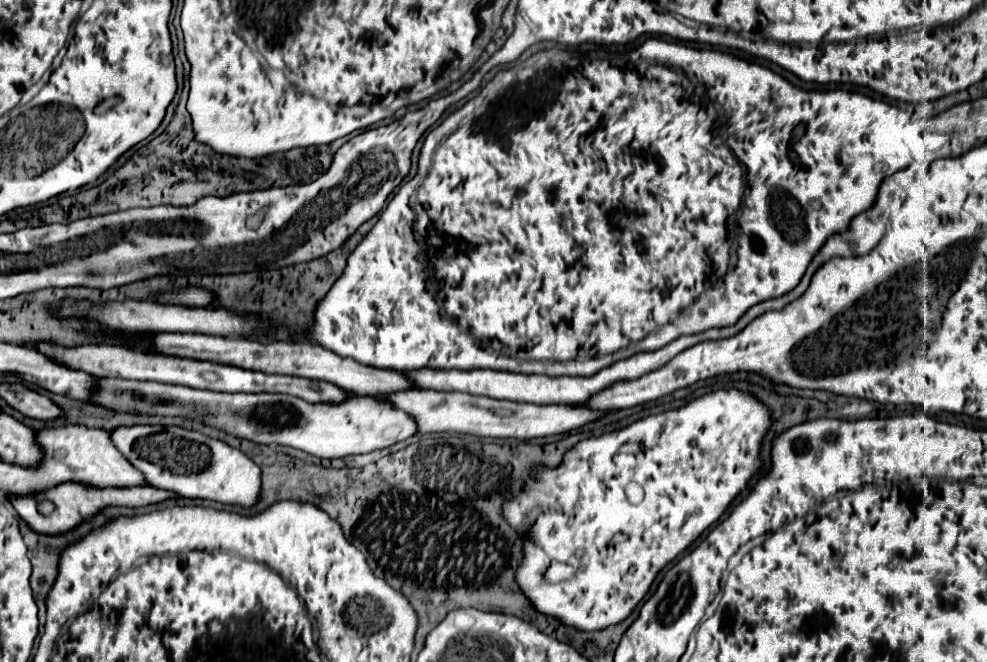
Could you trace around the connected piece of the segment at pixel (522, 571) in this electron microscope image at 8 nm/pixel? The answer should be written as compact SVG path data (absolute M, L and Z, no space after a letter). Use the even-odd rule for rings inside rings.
M718 390L712 394L706 394L698 400L692 400L690 404L682 406L680 410L670 410L664 414L656 414L656 416L648 416L644 420L634 422L628 428L598 436L598 438L588 438L582 440L580 444L576 444L570 452L566 452L564 462L556 468L556 470L544 470L542 466L538 466L532 476L536 482L532 482L530 486L526 486L526 490L522 490L514 500L504 504L504 518L510 522L510 526L518 528L520 532L528 532L528 538L524 542L524 560L516 572L516 582L522 588L522 592L530 598L530 602L536 606L538 612L554 616L558 620L562 620L568 626L576 626L580 630L602 630L606 626L618 624L622 622L636 606L638 602L646 596L650 584L654 582L656 574L670 562L674 560L680 552L684 552L706 528L710 528L728 508L728 504L746 488L748 480L752 478L752 474L760 468L760 442L762 436L766 434L766 430L770 428L770 412L764 404L760 404L754 396L746 394L746 392L738 392L738 390ZM626 444L638 444L642 450L640 452L630 452L626 454L622 450L622 446ZM628 482L636 482L644 488L644 500L640 504L630 504L626 500L626 484ZM558 562L558 564L568 564L574 568L574 574L570 578L564 580L548 580L546 572L548 568Z

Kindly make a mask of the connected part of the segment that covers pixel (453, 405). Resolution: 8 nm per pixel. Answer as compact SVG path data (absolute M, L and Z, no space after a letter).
M406 390L384 396L396 408L412 414L418 422L420 432L458 432L490 438L518 438L532 440L544 436L558 436L576 428L582 428L588 422L600 420L606 416L604 410L592 410L588 406L538 406L512 400L494 400L484 396L472 396L464 392L436 392L436 390Z

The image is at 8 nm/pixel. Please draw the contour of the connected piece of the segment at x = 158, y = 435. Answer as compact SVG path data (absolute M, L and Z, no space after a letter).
M122 426L112 432L116 448L144 472L154 488L172 490L184 498L212 500L252 508L262 492L262 470L246 454L202 432L178 426Z

